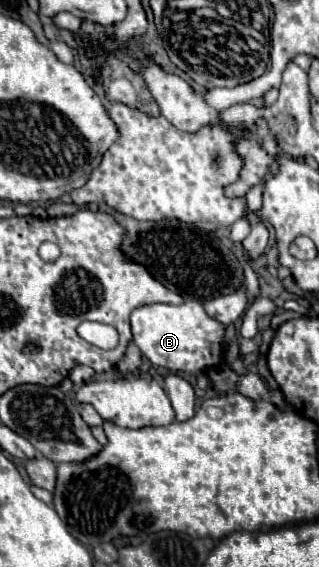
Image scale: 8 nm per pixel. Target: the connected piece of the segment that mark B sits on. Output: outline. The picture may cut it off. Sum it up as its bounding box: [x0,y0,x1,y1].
[132,301,224,373]

